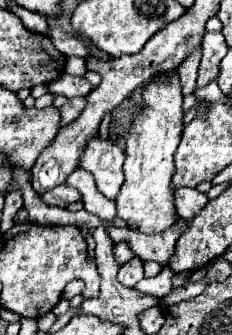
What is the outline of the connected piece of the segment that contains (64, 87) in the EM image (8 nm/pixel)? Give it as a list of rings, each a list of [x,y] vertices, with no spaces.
[[[61,74],[59,80],[47,86],[47,90],[51,94],[63,94],[71,98],[71,96],[87,96],[93,90],[93,86],[87,82],[87,78],[75,78],[71,74]]]

